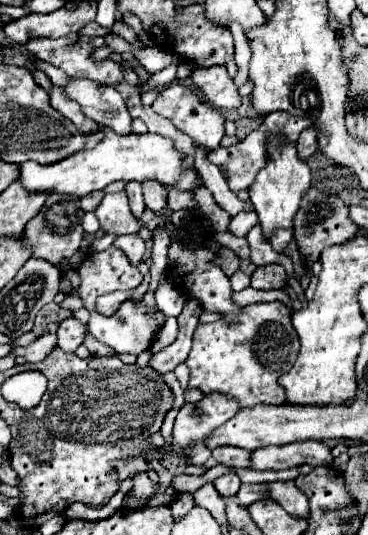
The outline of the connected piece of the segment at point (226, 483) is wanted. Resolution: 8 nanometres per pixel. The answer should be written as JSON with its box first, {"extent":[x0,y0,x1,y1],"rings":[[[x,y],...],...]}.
{"extent":[214,472,240,498],"rings":[[[226,472],[214,480],[214,486],[220,492],[220,496],[230,498],[240,490],[240,478],[234,472]]]}

